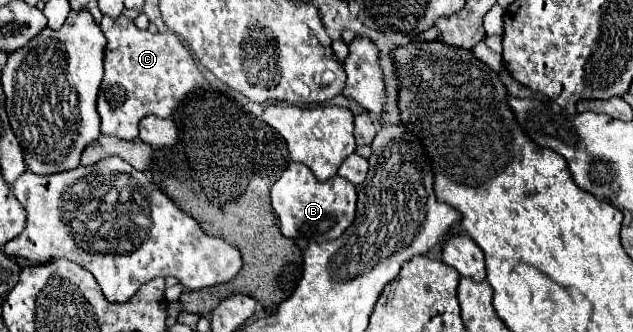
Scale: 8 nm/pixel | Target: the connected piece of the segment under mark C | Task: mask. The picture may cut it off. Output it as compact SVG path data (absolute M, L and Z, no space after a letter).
M103 17L101 21L101 31L107 39L105 45L105 79L99 89L99 101L97 101L97 111L101 115L101 133L103 135L113 135L125 141L135 141L139 139L139 121L147 115L157 115L157 117L171 117L179 103L193 91L201 89L205 85L205 77L201 75L193 55L189 49L179 41L175 33L149 33L141 31L135 27L135 23L129 17Z

